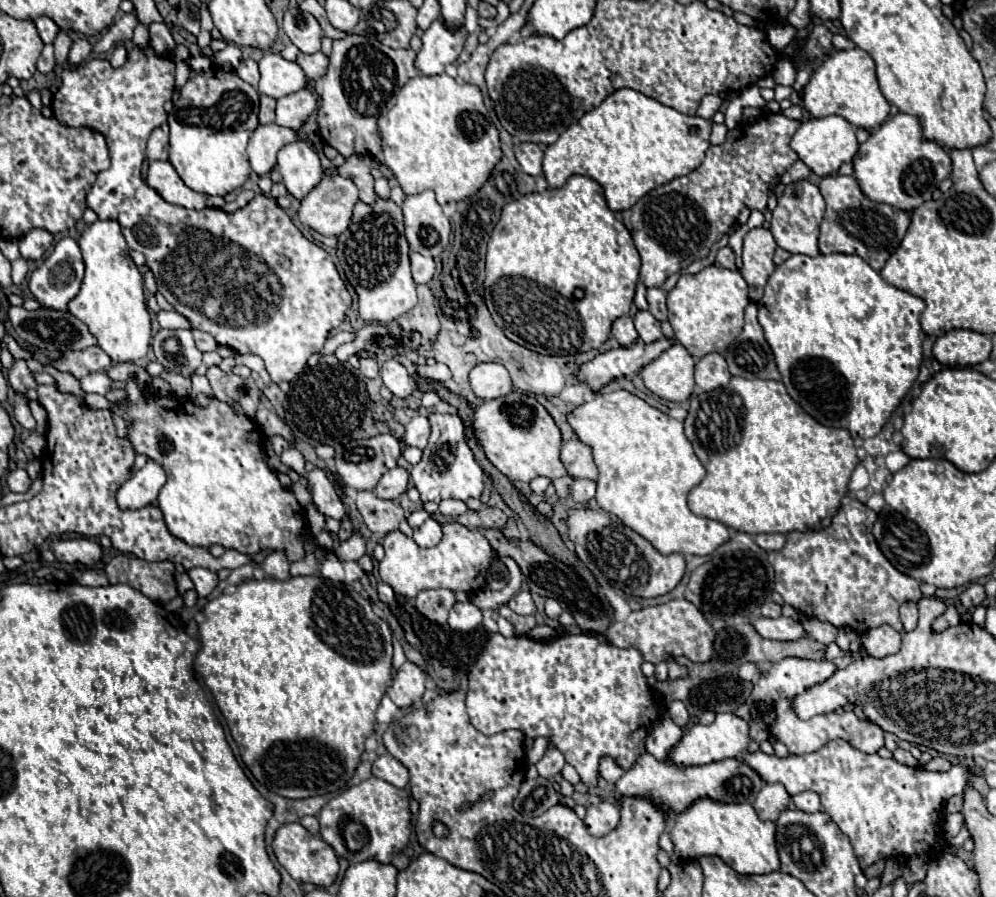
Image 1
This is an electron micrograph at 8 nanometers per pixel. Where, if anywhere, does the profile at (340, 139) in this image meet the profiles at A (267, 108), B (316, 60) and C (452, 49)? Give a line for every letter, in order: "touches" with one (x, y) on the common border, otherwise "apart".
A: apart
B: touches (326, 71)
C: touches (416, 65)

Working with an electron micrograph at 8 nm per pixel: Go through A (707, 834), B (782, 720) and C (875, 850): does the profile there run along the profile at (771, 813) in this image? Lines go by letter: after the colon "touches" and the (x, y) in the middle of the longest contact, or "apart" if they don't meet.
A: touches (758, 816)
B: apart
C: touches (780, 784)

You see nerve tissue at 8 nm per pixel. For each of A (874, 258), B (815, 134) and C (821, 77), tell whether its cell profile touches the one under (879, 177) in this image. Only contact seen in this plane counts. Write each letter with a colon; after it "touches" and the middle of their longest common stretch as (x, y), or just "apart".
A: touches (877, 200)
B: touches (856, 153)
C: touches (881, 124)

